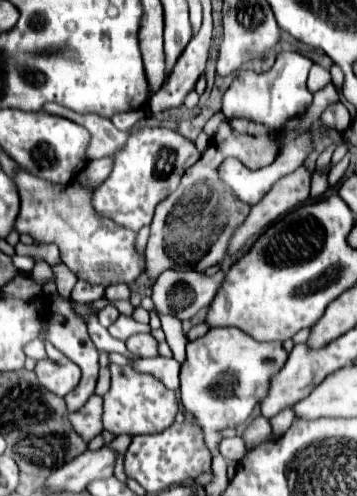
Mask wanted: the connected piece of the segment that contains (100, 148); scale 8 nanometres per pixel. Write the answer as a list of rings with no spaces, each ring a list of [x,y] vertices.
[[[47,104],[47,106],[43,106],[43,110],[49,114],[55,114],[55,116],[69,118],[69,120],[85,126],[91,132],[89,160],[113,154],[115,150],[123,148],[123,142],[127,142],[127,138],[129,138],[129,134],[117,130],[109,118],[101,118],[97,114],[79,114],[65,106],[59,106],[59,104]]]

